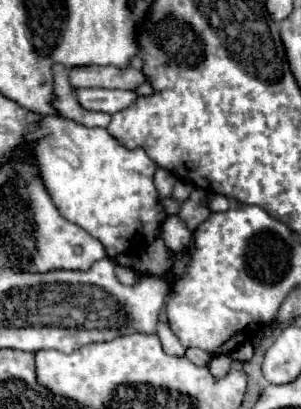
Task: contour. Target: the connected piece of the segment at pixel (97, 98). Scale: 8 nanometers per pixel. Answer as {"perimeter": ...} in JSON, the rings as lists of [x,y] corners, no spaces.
{"perimeter":[[[76,89],[76,97],[84,109],[112,115],[130,107],[138,99],[138,93],[122,89]]]}

